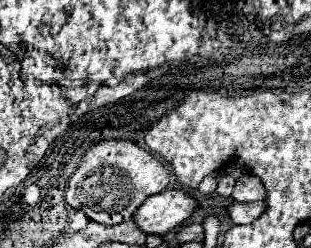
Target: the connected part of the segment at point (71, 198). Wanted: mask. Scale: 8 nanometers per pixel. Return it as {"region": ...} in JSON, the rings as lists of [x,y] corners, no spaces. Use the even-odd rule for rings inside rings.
{"region":[[[108,139],[92,145],[86,151],[74,177],[70,177],[70,183],[66,189],[66,201],[72,207],[84,211],[86,217],[92,221],[104,223],[108,213],[122,213],[122,221],[126,221],[144,203],[144,199],[150,197],[148,187],[154,195],[164,191],[168,184],[169,173],[156,155],[138,147],[132,141]]]}

